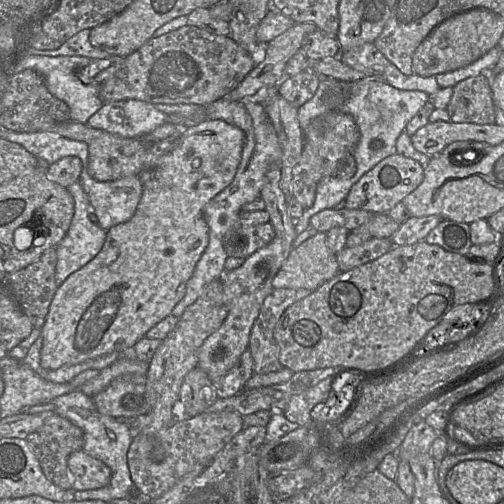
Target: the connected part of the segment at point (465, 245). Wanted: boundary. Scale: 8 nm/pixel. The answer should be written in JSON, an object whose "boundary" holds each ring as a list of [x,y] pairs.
{"boundary":[[[442,220],[429,232],[424,241],[438,245],[448,252],[465,256],[472,246],[470,226],[463,222]]]}

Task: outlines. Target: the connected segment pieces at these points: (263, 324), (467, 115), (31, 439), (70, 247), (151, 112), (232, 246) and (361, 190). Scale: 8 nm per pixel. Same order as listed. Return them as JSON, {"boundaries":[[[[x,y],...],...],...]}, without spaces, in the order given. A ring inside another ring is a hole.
{"boundaries":[[[[303,288],[274,289],[265,298],[252,326],[248,346],[253,357],[254,373],[266,374],[283,368],[278,359],[278,345],[274,339],[274,328],[289,306],[312,292]]],[[[483,73],[457,83],[447,105],[454,123],[495,124],[495,105],[491,94],[491,75]]],[[[54,414],[25,440],[46,478],[63,490],[71,490],[67,460],[73,452],[83,450],[83,431],[66,418]]],[[[78,181],[71,184],[68,188],[69,193],[75,201],[75,210],[70,227],[63,239],[56,246],[57,265],[55,280],[60,286],[73,272],[79,270],[91,261],[102,249],[107,231],[98,225],[98,218],[92,212],[88,195]]],[[[128,99],[104,103],[86,124],[124,138],[135,138],[166,124],[168,118],[151,103]]],[[[269,222],[256,226],[235,225],[225,234],[223,247],[227,257],[246,259],[274,237],[275,230]]],[[[395,153],[381,160],[351,187],[345,199],[345,208],[361,209],[372,214],[387,214],[414,191],[423,178],[424,168],[418,161]]]]}

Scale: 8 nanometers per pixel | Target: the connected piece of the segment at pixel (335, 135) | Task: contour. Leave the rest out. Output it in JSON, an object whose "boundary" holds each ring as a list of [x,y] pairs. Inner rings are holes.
{"boundary":[[[331,111],[313,119],[303,131],[303,150],[293,169],[291,196],[304,209],[310,208],[316,195],[318,182],[327,176],[349,179],[356,172],[353,153],[360,139],[359,129],[352,116],[341,111]]]}

